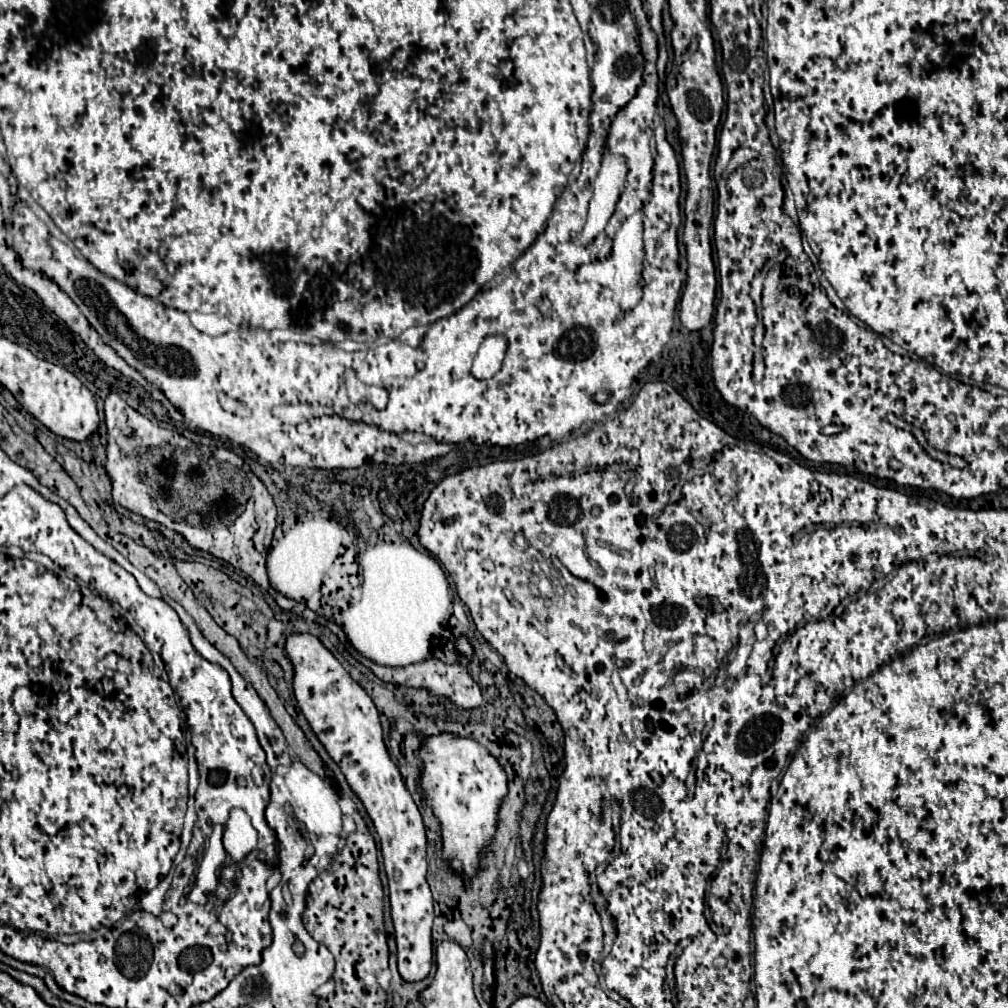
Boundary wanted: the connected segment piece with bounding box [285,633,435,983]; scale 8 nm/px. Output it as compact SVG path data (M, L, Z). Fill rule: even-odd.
M291 635L287 639L287 653L295 667L295 697L309 721L311 729L341 767L353 793L365 805L379 835L383 865L389 877L391 917L397 941L397 967L407 983L423 981L431 971L433 961L433 897L427 883L427 837L421 813L405 787L405 781L391 761L383 741L379 711L373 699L355 683L343 665L331 655L329 649L313 635ZM393 871L401 871L401 879L393 879Z

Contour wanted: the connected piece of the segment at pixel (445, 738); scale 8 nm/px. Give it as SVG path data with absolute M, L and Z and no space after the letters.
M441 733L435 737L429 737L425 745L419 751L419 757L425 763L421 785L427 795L429 805L437 811L437 817L443 827L443 855L449 859L451 869L457 873L465 873L467 877L473 877L477 873L479 857L487 851L489 839L497 831L497 809L501 805L501 799L507 795L507 777L495 757L477 741L473 739L459 739L451 733Z

